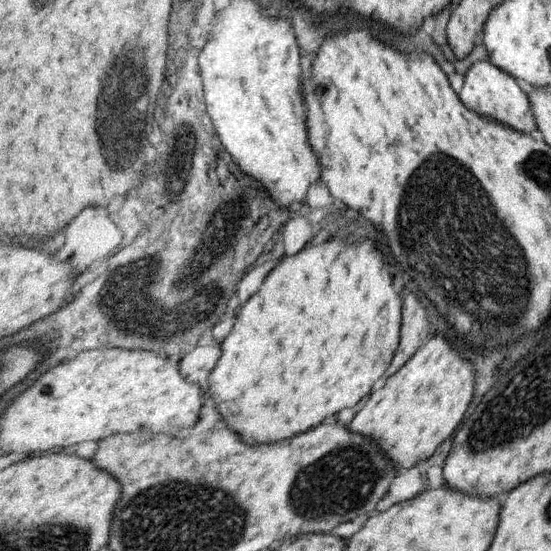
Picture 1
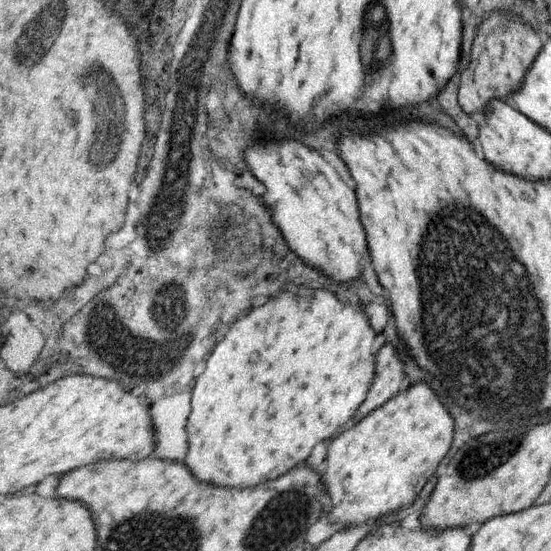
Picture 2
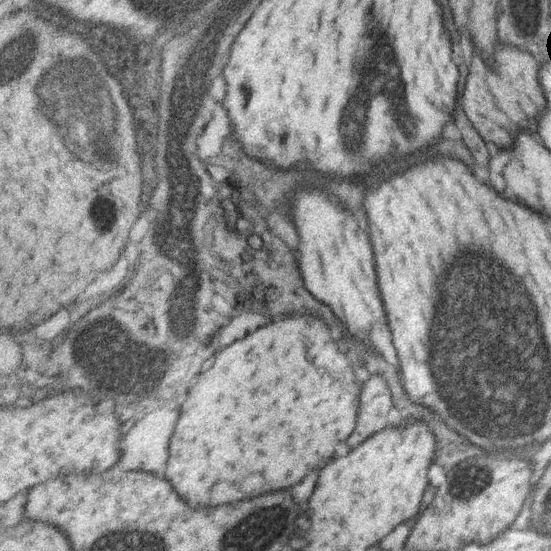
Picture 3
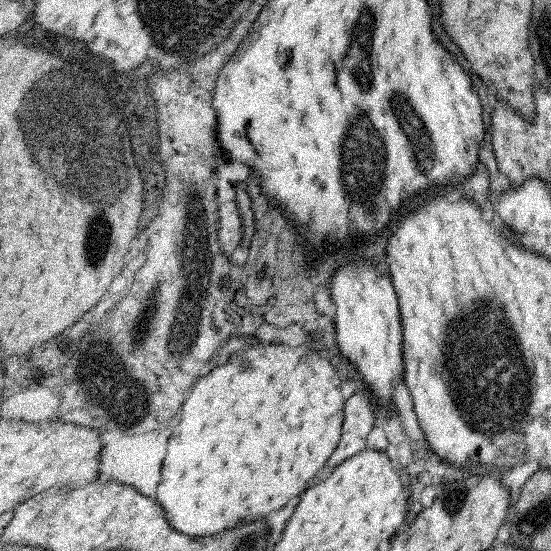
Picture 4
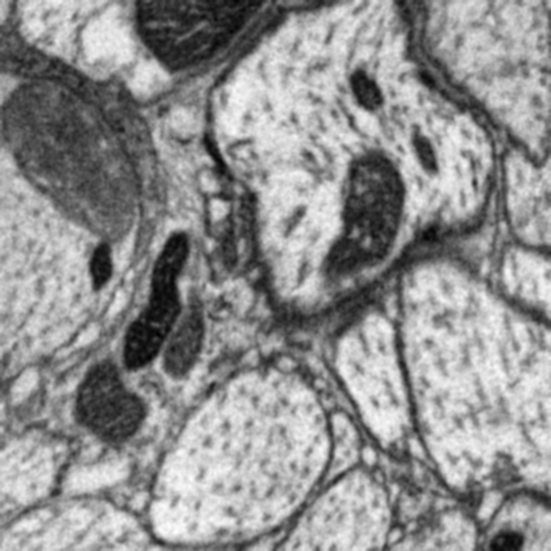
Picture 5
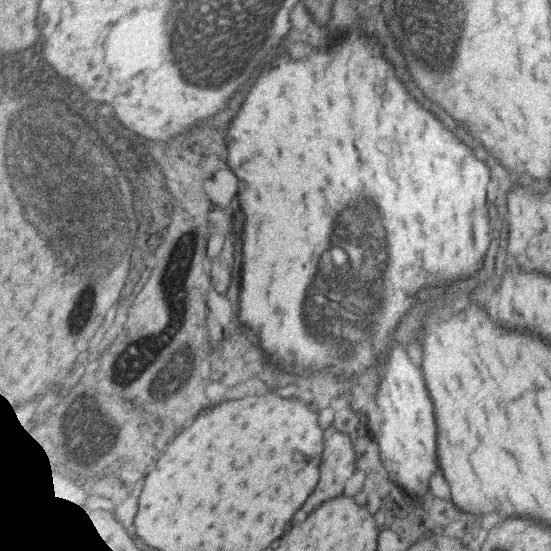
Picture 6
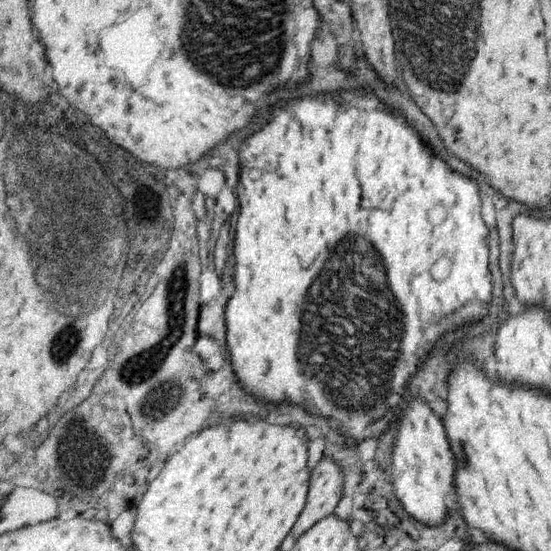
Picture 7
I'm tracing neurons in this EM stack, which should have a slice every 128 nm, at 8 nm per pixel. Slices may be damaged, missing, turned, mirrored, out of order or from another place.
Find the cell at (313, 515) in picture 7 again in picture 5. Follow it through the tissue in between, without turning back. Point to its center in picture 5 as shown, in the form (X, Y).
(346, 433)

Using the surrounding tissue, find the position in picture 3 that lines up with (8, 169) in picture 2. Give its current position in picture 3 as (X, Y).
(18, 161)

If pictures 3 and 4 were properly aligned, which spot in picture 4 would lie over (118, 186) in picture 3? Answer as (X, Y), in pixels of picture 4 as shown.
(114, 186)

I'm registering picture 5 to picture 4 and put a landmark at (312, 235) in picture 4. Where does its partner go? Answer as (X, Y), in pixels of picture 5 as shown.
(323, 225)

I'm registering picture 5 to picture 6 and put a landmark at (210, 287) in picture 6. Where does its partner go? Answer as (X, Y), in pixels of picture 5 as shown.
(208, 283)

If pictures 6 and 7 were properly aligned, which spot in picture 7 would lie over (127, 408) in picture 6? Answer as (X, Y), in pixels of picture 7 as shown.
(129, 410)

